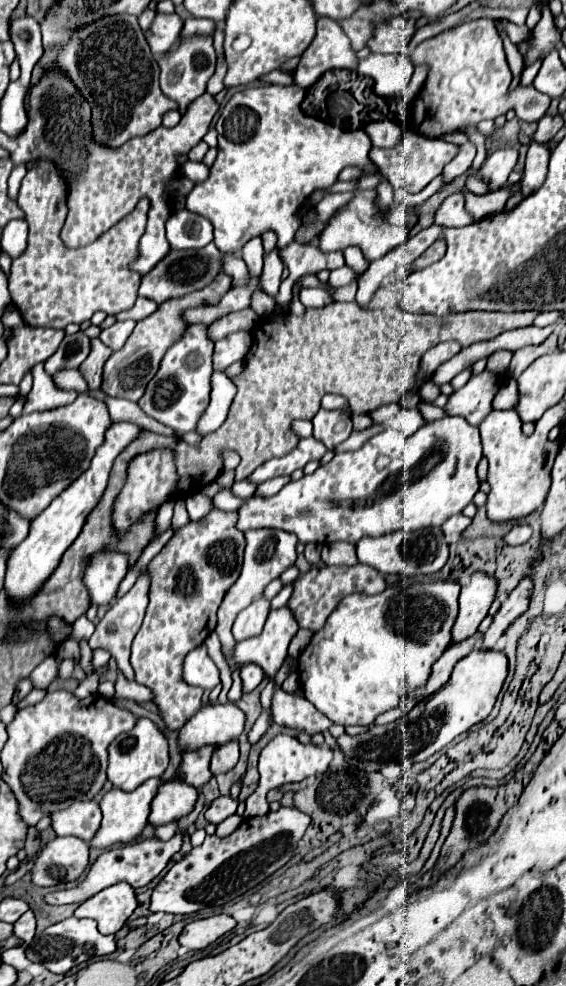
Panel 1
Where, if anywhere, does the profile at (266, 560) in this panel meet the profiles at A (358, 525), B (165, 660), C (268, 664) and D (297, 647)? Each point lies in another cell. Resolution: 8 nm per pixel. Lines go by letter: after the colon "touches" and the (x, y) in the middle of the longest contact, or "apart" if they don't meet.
A: touches (275, 528)
B: touches (233, 582)
C: touches (233, 652)
D: apart

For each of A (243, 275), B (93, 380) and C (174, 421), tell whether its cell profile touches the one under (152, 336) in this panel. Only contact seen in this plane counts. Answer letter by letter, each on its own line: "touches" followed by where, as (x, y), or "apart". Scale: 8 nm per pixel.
A: touches (228, 275)
B: touches (103, 370)
C: touches (160, 363)

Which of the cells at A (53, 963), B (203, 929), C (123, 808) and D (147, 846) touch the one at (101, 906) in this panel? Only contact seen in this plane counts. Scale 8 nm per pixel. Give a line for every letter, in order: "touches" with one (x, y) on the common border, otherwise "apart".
A: touches (95, 923)
B: apart
C: apart
D: touches (107, 887)

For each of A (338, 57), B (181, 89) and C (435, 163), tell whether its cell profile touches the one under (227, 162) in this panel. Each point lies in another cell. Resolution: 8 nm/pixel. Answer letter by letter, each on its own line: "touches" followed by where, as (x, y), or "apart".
A: touches (300, 86)
B: apart
C: touches (372, 159)

